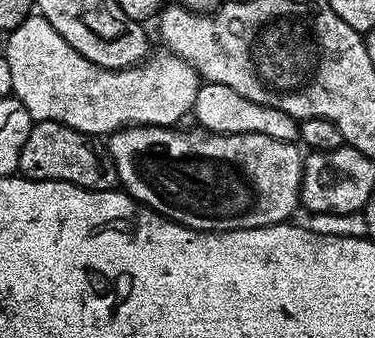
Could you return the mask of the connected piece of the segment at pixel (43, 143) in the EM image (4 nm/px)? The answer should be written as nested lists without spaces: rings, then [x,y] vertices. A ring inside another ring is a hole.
[[[49,120],[33,123],[26,146],[22,146],[18,172],[28,180],[70,182],[95,192],[111,192],[118,184],[118,170],[103,143],[87,136],[85,132]]]

